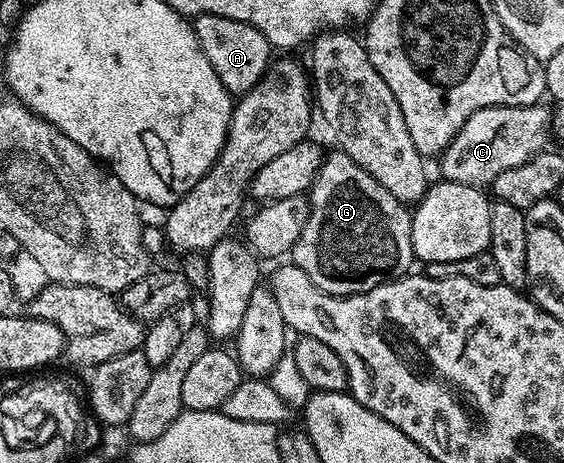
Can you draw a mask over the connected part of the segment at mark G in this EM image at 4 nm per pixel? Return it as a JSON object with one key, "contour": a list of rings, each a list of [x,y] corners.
{"contour":[[[341,151],[327,152],[322,159],[314,181],[308,190],[308,212],[302,223],[300,239],[296,239],[292,250],[292,261],[320,287],[320,291],[331,293],[337,297],[347,297],[353,293],[372,291],[372,287],[383,285],[386,281],[394,281],[398,277],[407,276],[411,272],[410,264],[415,264],[416,258],[412,251],[411,210],[400,204],[396,195],[391,195],[387,189],[360,163]]]}

